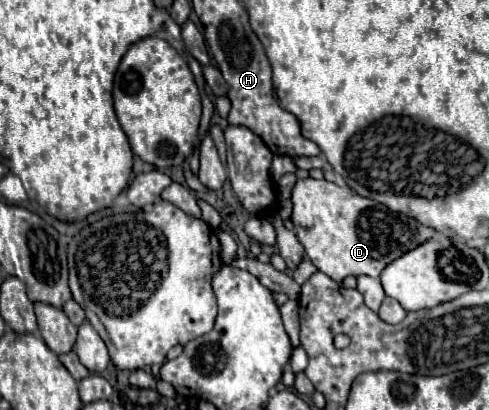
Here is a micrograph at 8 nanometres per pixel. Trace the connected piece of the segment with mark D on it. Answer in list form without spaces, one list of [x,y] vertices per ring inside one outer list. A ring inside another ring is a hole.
[[[298,179],[292,189],[292,203],[292,223],[298,241],[308,259],[334,281],[342,281],[348,275],[378,277],[400,253],[414,249],[420,241],[434,235],[434,229],[420,225],[416,219],[394,213],[386,205],[360,197],[350,187],[338,187],[326,179]]]

